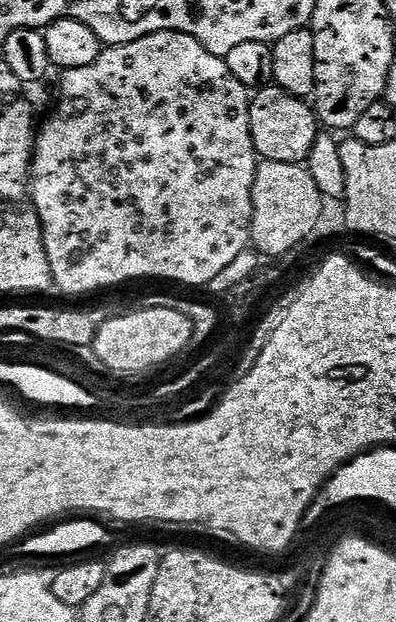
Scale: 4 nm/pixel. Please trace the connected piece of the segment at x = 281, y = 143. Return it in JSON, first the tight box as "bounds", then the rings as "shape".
{"bounds":[249,84,319,164],"shape":[[[270,84],[252,95],[249,111],[258,159],[283,164],[301,164],[308,159],[319,133],[319,123],[314,107],[306,99],[291,96],[283,88]]]}

